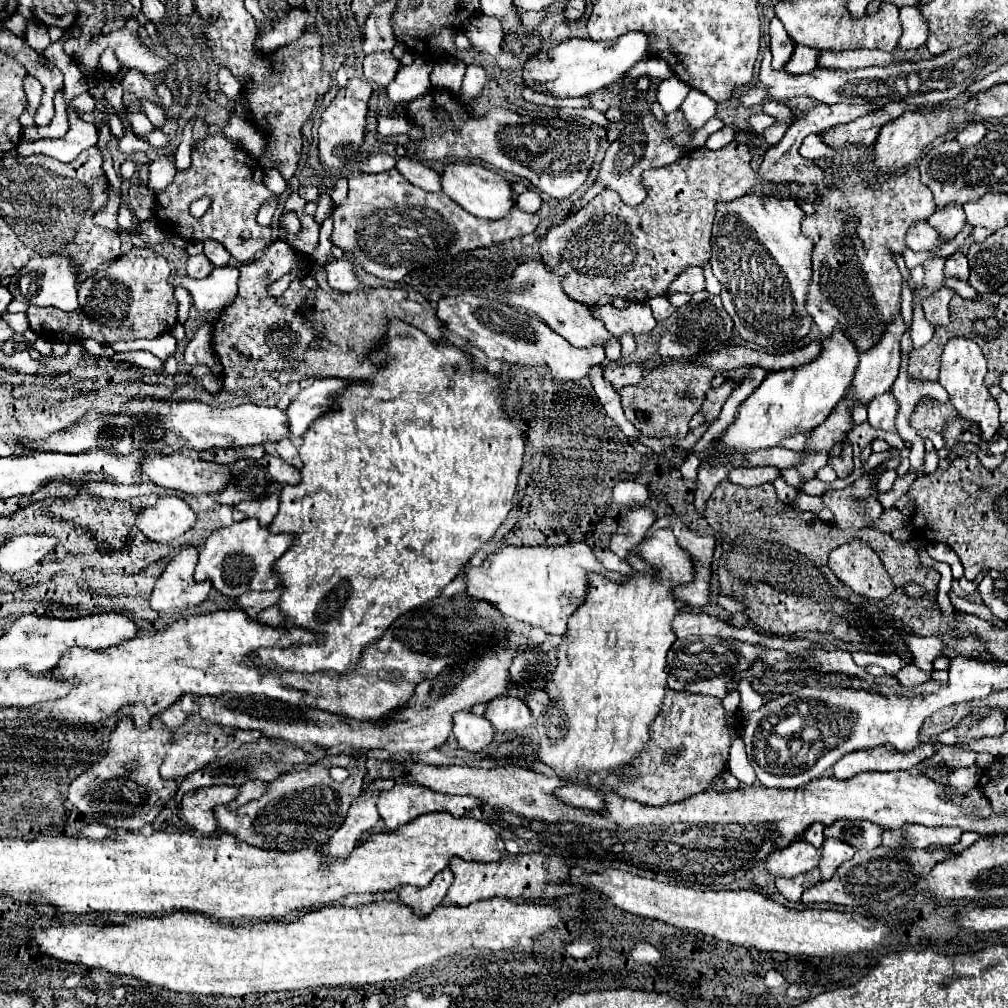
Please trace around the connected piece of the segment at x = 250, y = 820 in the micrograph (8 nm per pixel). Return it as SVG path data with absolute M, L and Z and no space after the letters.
M346 754L332 756L332 766L344 766L350 770L350 778L342 784L334 782L328 776L328 768L324 764L312 764L302 770L294 770L268 782L264 796L258 802L258 812L254 816L236 814L232 810L214 810L218 828L224 832L238 836L240 842L258 846L262 850L278 850L292 852L304 846L324 846L326 840L340 828L346 812L362 792L362 778L366 774L366 756L360 754L358 760L350 760Z

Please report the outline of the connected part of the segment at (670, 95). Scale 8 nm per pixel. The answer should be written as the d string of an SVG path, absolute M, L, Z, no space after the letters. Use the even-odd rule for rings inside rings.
M672 76L672 78L660 82L660 86L656 90L656 102L662 106L662 110L666 114L670 114L670 112L678 110L678 106L688 96L688 92L690 92L690 86L686 82L682 82L678 76Z

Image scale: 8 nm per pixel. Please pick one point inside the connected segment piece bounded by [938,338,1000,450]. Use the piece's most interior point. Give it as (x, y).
(963, 366)

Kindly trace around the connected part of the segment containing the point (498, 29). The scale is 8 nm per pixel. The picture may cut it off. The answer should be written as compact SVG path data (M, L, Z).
M474 16L464 26L466 36L470 38L476 52L496 52L500 48L500 42L504 38L500 20L494 20L490 16Z

